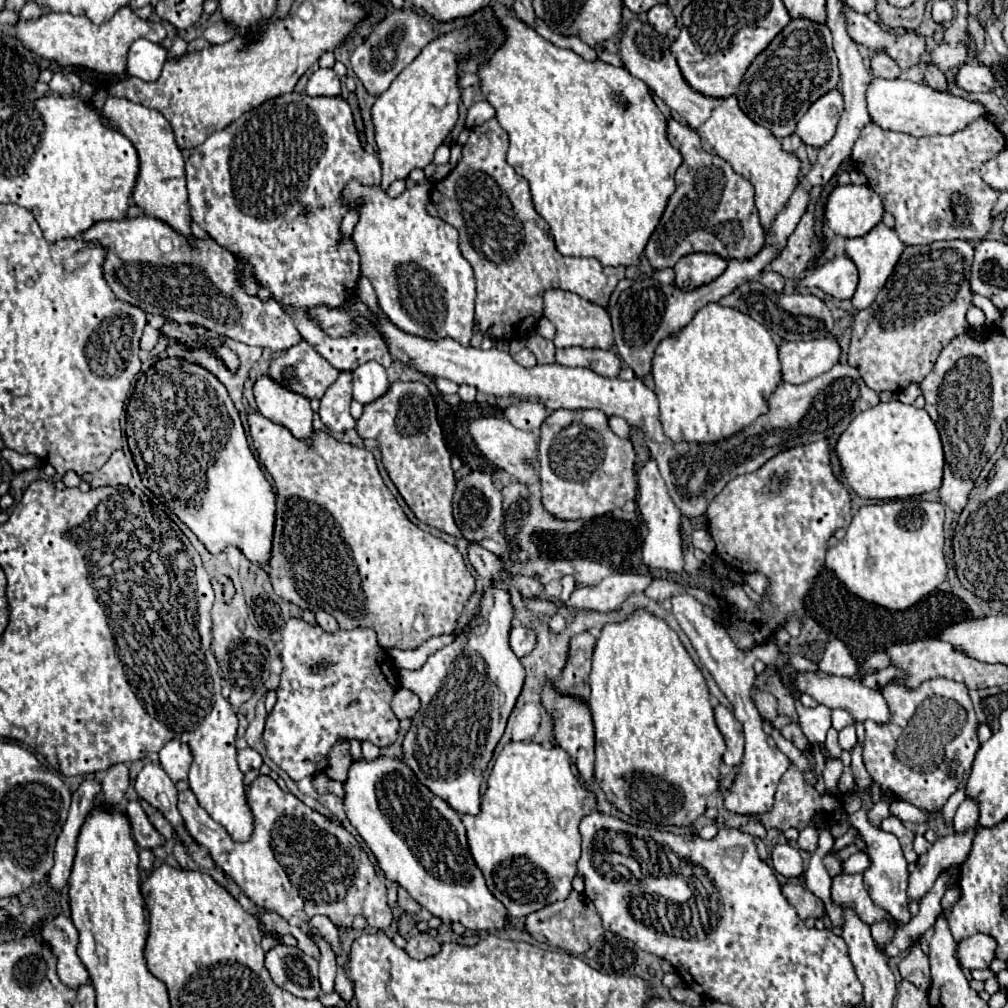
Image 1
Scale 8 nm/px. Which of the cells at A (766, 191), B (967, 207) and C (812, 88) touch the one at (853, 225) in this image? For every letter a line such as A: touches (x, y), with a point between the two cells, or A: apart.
A: apart
B: touches (878, 195)
C: apart

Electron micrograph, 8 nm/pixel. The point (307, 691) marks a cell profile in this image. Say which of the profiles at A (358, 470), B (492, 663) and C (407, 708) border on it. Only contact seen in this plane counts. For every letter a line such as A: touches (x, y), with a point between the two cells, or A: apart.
A: touches (367, 628)
B: touches (397, 677)
C: touches (390, 704)

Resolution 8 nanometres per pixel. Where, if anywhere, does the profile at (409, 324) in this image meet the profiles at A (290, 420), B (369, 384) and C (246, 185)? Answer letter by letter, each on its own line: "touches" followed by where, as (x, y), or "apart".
A: apart
B: apart
C: touches (347, 183)

